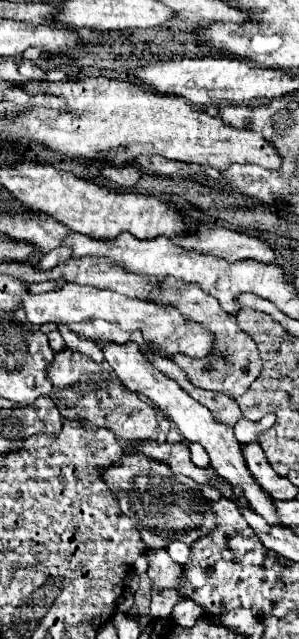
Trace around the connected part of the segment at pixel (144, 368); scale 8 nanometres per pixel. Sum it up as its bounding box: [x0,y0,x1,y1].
[104,342,278,524]

